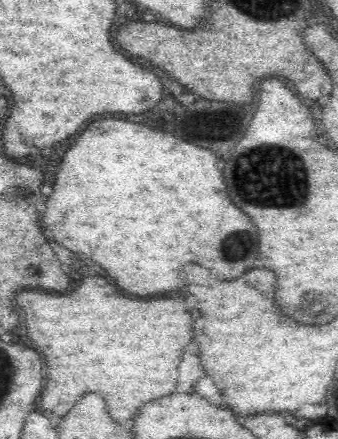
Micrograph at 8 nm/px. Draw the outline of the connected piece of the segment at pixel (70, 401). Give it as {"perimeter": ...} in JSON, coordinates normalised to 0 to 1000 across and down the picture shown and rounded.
{"perimeter":[[[260,631],[249,636],[249,645],[219,658],[213,672],[148,672],[148,667],[53,667],[53,699],[65,699],[71,708],[71,722],[77,722],[77,745],[83,745],[83,763],[89,772],[107,781],[107,795],[118,800],[118,809],[130,813],[136,831],[142,831],[142,863],[130,872],[130,886],[124,886],[124,909],[118,909],[118,923],[124,932],[136,932],[166,945],[189,945],[201,932],[213,932],[213,923],[237,909],[237,900],[249,895],[290,895],[308,904],[314,913],[314,927],[325,950],[337,959],[379,959],[402,945],[402,936],[450,913],[450,909],[467,909],[467,904],[485,904],[485,900],[503,900],[521,882],[521,859],[527,859],[527,827],[533,827],[533,813],[544,804],[544,790],[556,786],[556,777],[568,772],[562,768],[562,754],[568,754],[568,722],[556,718],[556,708],[544,708],[544,695],[521,695],[521,686],[497,686],[497,681],[467,681],[467,686],[414,686],[414,681],[379,681],[379,677],[361,677],[314,636],[302,631]]]}

